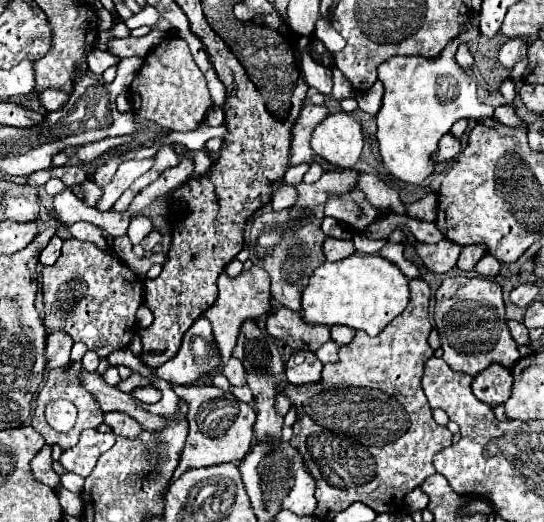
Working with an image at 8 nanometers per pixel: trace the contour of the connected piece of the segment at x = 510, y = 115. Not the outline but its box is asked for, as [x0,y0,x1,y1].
[494,105,524,127]

